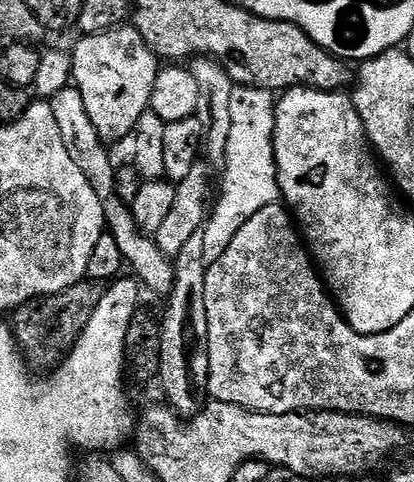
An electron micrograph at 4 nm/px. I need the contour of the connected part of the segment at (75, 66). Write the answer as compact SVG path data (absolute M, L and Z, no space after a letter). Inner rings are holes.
M113 27L105 33L89 33L79 39L76 50L70 53L72 81L82 91L86 115L90 115L90 123L94 123L105 142L123 142L130 137L139 117L150 109L158 58L135 27Z

